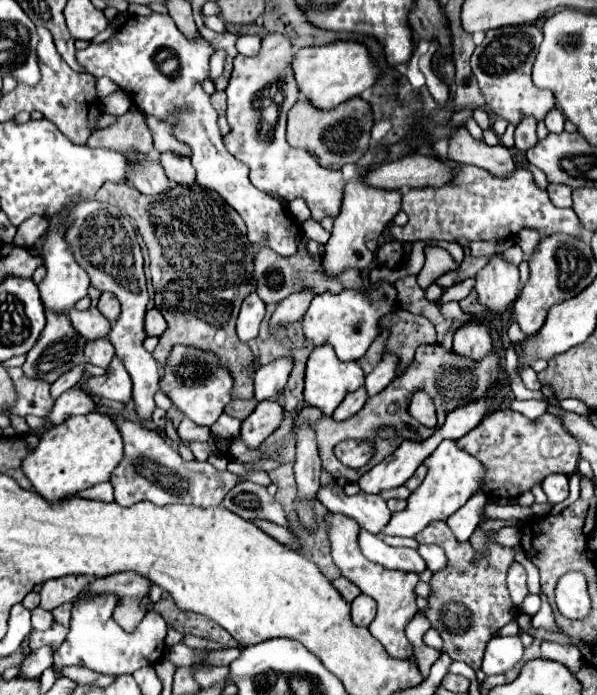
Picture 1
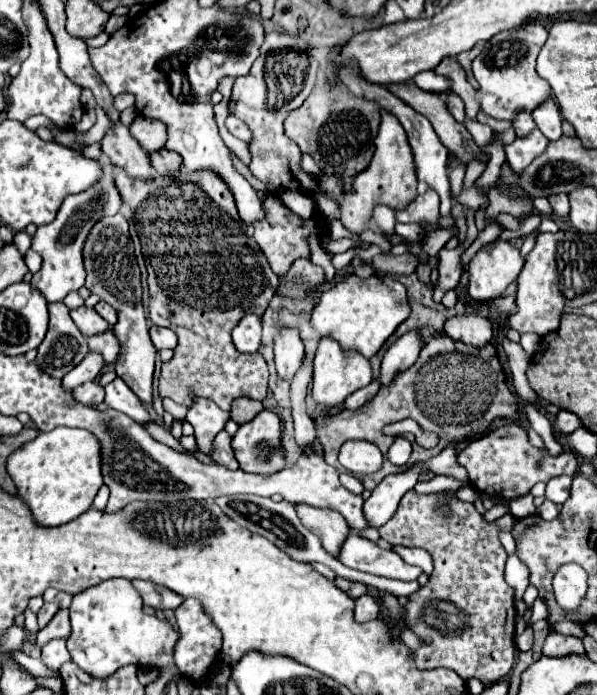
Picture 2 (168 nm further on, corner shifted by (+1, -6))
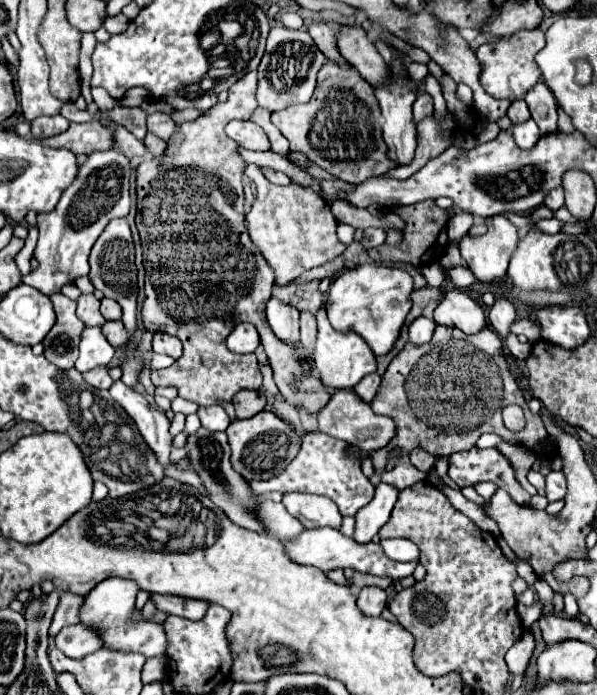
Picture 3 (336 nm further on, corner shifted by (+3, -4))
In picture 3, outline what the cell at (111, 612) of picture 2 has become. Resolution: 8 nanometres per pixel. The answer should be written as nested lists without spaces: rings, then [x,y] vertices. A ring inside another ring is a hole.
[[[113,577],[113,579],[101,581],[101,585],[97,585],[93,593],[85,597],[85,603],[81,607],[81,623],[100,629],[105,649],[139,651],[145,657],[163,657],[167,649],[167,635],[163,625],[157,625],[149,620],[137,622],[132,619],[137,591],[139,587],[129,579]]]

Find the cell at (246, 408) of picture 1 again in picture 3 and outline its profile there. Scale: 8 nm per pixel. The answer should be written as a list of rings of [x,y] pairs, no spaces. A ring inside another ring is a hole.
[[[243,389],[233,397],[233,407],[237,419],[249,419],[265,409],[265,395],[261,391]]]

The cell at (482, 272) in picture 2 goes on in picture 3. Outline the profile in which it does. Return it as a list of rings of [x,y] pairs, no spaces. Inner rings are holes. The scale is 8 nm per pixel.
[[[505,215],[485,219],[487,233],[465,235],[459,243],[461,255],[481,283],[505,277],[511,255],[519,243],[517,227]]]

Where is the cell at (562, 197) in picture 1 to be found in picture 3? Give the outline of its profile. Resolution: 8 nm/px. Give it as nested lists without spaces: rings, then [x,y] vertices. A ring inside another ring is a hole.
[[[561,187],[551,189],[549,195],[545,197],[545,205],[547,205],[549,209],[553,209],[553,211],[561,209],[561,207],[563,207],[563,189],[561,189]]]

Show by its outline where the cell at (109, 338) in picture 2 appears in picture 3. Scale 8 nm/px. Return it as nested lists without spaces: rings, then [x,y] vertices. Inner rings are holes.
[[[107,321],[103,325],[103,335],[107,337],[107,341],[113,345],[113,347],[121,347],[127,343],[129,339],[129,333],[125,331],[125,325],[123,321]]]

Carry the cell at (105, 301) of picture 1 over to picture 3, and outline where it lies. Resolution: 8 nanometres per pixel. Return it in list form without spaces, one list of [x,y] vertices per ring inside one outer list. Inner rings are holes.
[[[103,299],[101,301],[101,313],[103,313],[103,317],[105,319],[119,319],[121,317],[121,305],[117,303],[117,301],[113,301],[113,299]]]

